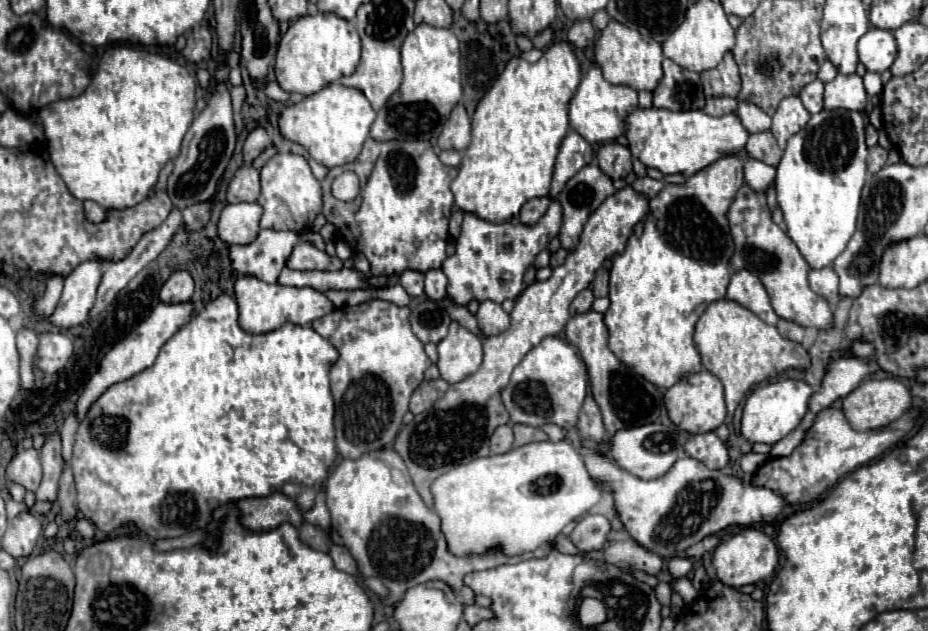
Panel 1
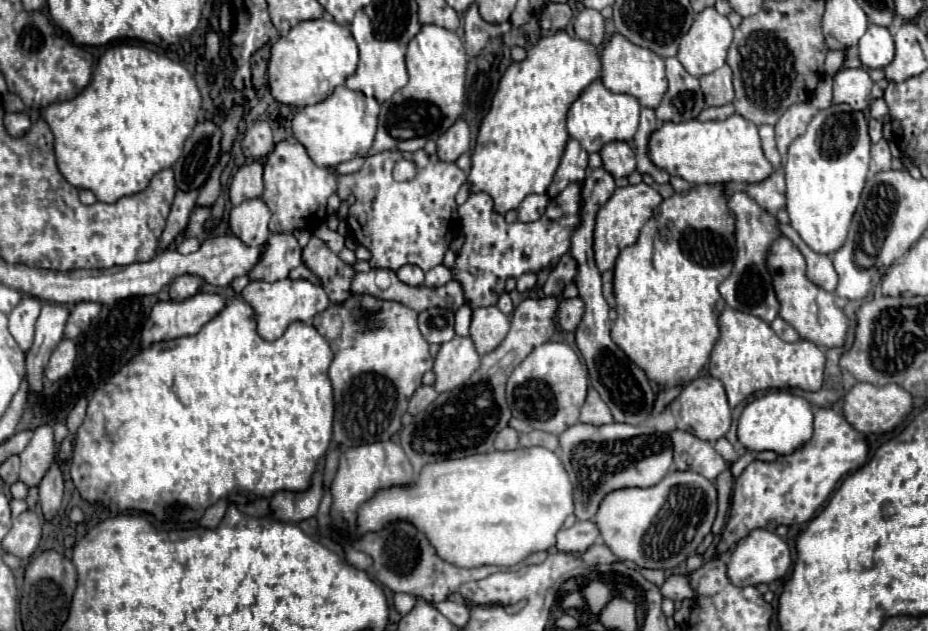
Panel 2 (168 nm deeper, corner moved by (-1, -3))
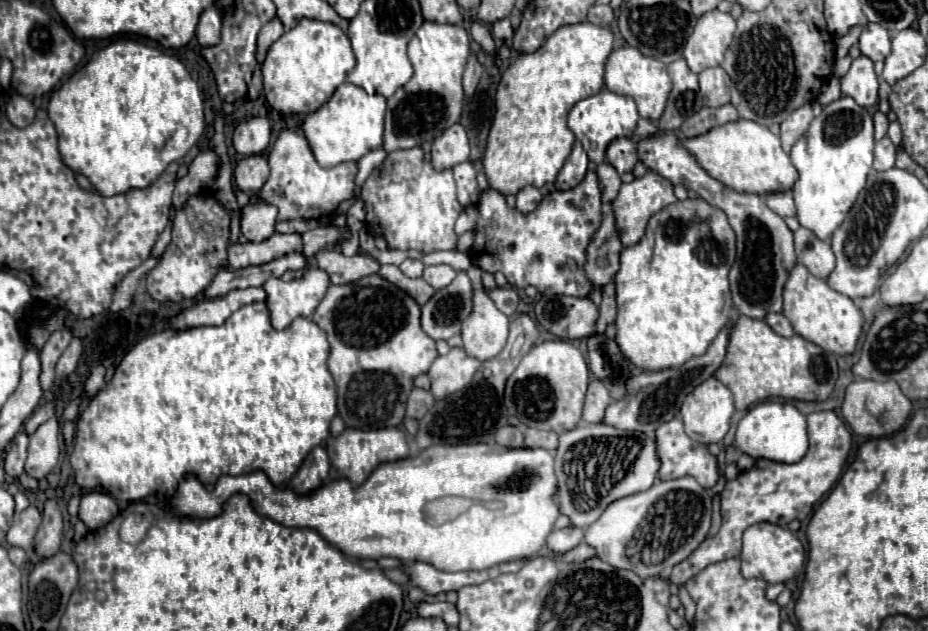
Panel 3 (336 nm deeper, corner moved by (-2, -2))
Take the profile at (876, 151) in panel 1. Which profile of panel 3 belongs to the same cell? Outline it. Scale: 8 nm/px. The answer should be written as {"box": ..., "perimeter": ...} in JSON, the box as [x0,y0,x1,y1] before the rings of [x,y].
{"box":[874,136,896,170],"perimeter":[[[884,136],[882,140],[876,142],[874,148],[874,170],[890,170],[894,166],[894,158],[896,158],[896,148],[892,146],[890,138]]]}

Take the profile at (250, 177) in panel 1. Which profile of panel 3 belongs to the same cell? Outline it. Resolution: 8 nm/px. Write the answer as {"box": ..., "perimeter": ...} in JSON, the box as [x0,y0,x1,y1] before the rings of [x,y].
{"box":[234,154,270,196],"perimeter":[[[262,154],[246,156],[236,164],[236,170],[234,170],[236,188],[246,192],[248,196],[258,194],[264,182],[268,180],[268,174],[270,174],[268,160]]]}

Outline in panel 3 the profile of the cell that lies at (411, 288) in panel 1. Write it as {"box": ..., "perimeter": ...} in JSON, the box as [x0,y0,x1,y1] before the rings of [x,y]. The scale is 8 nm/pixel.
{"box":[400,260,424,278],"perimeter":[[[404,260],[404,262],[400,264],[400,270],[402,270],[404,274],[408,274],[408,278],[418,278],[418,276],[422,276],[424,264],[422,264],[420,260]]]}

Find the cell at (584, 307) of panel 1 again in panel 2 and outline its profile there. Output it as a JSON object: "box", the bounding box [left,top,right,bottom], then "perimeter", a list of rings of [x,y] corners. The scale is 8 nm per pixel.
{"box":[559,297,585,331],"perimeter":[[[579,297],[565,299],[559,305],[559,325],[565,331],[575,331],[575,327],[579,325],[579,321],[583,317],[583,311],[585,311],[585,303]]]}

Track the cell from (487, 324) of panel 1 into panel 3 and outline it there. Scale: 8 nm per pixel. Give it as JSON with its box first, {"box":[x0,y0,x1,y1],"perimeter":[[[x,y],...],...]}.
{"box":[462,264,510,362],"perimeter":[[[476,264],[468,268],[468,276],[472,278],[476,298],[474,298],[474,310],[470,318],[464,320],[462,326],[462,342],[464,342],[462,348],[468,356],[484,362],[498,356],[500,350],[504,348],[510,322],[508,316],[502,314],[484,292],[482,270]]]}

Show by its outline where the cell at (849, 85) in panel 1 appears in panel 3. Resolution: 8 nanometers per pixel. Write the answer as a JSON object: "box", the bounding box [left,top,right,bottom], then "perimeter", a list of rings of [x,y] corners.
{"box":[842,56,878,106],"perimeter":[[[868,56],[852,60],[850,70],[842,76],[842,94],[854,98],[860,106],[872,106],[878,102],[878,76],[874,62]]]}

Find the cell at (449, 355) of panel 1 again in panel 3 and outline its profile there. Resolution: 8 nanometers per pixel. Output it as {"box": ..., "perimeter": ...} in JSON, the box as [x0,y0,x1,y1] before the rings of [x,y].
{"box":[428,348,480,400],"perimeter":[[[452,348],[446,356],[438,356],[428,370],[432,382],[432,396],[436,400],[444,400],[446,396],[462,390],[470,384],[478,368],[480,362],[476,358],[468,358],[462,348]]]}

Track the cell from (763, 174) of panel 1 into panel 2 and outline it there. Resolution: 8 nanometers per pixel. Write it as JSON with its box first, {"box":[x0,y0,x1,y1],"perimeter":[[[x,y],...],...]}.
{"box":[743,169,785,215],"perimeter":[[[777,169],[759,183],[747,183],[743,191],[771,215],[785,207],[785,179],[781,169]]]}

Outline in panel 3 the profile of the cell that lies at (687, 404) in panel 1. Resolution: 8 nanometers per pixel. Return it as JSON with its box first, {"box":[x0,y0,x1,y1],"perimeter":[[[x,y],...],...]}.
{"box":[680,376,732,444],"perimeter":[[[714,376],[696,386],[680,410],[686,434],[698,434],[702,440],[696,442],[702,444],[718,444],[730,428],[732,414],[732,392]]]}

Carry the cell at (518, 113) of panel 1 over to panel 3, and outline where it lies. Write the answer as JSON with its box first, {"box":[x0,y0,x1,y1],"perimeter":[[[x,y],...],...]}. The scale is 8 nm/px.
{"box":[482,22,612,194],"perimeter":[[[580,22],[562,26],[540,50],[522,54],[510,64],[498,84],[496,114],[482,158],[490,188],[516,194],[526,184],[542,188],[556,180],[574,144],[574,132],[566,124],[568,112],[578,100],[602,90],[604,64],[612,48],[610,28]]]}

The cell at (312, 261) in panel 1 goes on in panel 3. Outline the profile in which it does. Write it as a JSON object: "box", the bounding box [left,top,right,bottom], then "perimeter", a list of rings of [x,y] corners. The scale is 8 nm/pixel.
{"box":[314,250,380,284],"perimeter":[[[320,250],[314,258],[318,266],[328,272],[332,284],[356,282],[362,276],[370,276],[380,270],[380,262],[374,260],[370,254],[356,254],[348,258],[336,250]]]}

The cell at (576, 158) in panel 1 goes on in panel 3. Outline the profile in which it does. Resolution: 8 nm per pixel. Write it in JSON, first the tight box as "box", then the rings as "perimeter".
{"box":[556,140,588,190],"perimeter":[[[576,140],[574,148],[572,148],[572,154],[568,156],[566,164],[562,166],[562,170],[556,178],[556,188],[558,190],[570,190],[576,184],[580,184],[584,174],[586,174],[586,166],[588,166],[588,156],[586,156],[582,144]]]}

